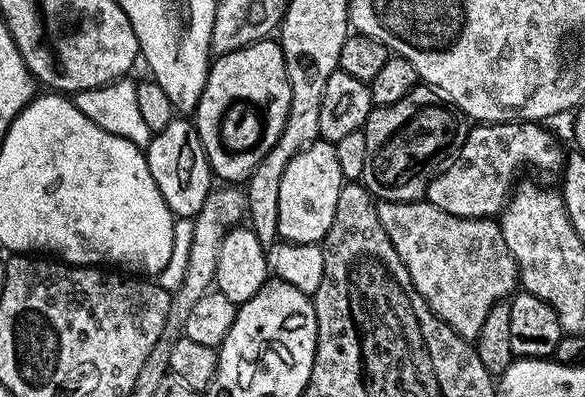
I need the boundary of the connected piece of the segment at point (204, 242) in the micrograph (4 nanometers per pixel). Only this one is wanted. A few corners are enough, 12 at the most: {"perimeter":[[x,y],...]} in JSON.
{"perimeter":[[219,186],[191,228],[187,277],[171,310],[185,318],[212,287],[217,250],[247,211],[235,186]]}

